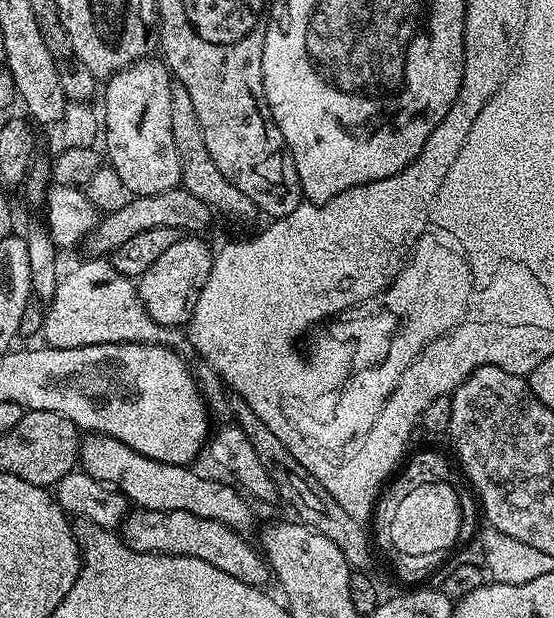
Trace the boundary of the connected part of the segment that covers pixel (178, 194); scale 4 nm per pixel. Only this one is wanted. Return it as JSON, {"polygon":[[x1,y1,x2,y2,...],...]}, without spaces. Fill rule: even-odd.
{"polygon":[[184,187,172,190,160,190,160,194,134,196,124,210,103,215,97,226,86,235,84,241,85,255,90,258,106,258,115,252,128,238,141,234,144,230,156,230,156,226,168,226,182,234,202,234,202,231,216,219,213,208,208,207,196,194,192,194]]}

